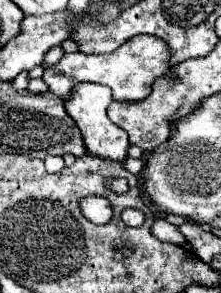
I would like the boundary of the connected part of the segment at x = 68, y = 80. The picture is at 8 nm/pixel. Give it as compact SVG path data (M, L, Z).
M136 35L128 39L122 47L108 55L84 55L84 53L68 53L60 59L58 65L46 67L42 79L48 85L48 91L66 101L78 83L100 83L112 89L114 101L140 101L150 95L152 83L170 71L168 67L168 45L162 39L152 35Z

